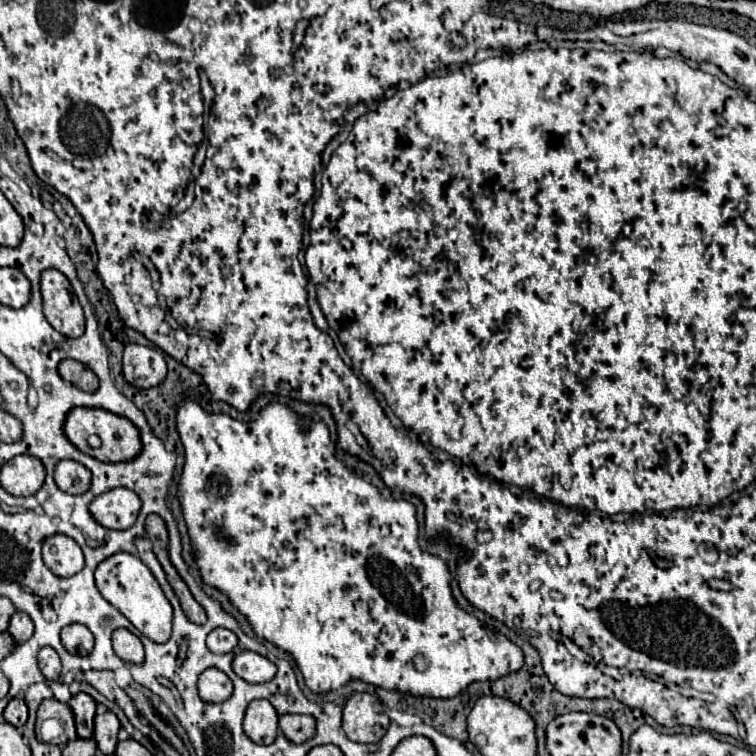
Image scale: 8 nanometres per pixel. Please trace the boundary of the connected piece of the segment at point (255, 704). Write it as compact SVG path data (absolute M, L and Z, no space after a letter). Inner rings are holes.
M256 699L248 705L244 717L244 733L258 745L274 743L278 735L278 713L266 699Z

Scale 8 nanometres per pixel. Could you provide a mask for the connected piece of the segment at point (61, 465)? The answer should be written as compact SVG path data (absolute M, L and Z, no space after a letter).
M58 461L56 467L54 467L54 481L56 485L66 491L66 493L72 493L72 495L80 495L80 493L86 493L90 489L90 477L92 473L76 463L76 461Z

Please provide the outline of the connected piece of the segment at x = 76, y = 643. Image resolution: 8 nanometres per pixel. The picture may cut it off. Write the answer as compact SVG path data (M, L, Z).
M72 623L72 625L62 629L62 645L72 655L76 655L80 651L90 653L94 649L94 635L86 625Z

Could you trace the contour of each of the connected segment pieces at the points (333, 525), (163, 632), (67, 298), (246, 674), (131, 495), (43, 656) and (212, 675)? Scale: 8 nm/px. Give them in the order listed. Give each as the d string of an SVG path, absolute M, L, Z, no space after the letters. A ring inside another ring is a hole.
M184 397L176 405L176 429L180 435L180 441L184 445L184 469L178 485L178 501L182 507L182 515L188 527L194 559L198 565L198 571L202 575L202 581L216 587L220 593L224 593L230 603L250 621L254 633L270 643L274 643L284 653L290 653L298 665L298 669L304 675L304 683L312 693L330 693L346 685L350 679L360 679L370 685L388 689L388 691L400 691L400 693L412 693L414 697L436 697L436 699L452 699L458 693L462 693L470 683L474 681L496 681L504 675L516 673L524 665L524 655L518 645L514 645L504 633L488 627L480 619L472 617L468 611L458 607L452 587L450 587L450 571L444 559L426 553L420 549L418 543L418 519L416 519L416 507L406 499L386 499L378 491L376 485L366 481L362 475L346 467L334 453L334 449L328 447L332 443L330 431L322 419L316 419L310 423L308 431L302 429L304 417L296 411L292 411L284 403L268 403L264 409L260 409L258 417L254 421L238 421L224 413L208 413L202 409L202 405L192 399ZM422 655L428 663L424 671L418 671L414 667L414 657Z
M116 553L102 561L96 569L96 587L100 595L114 605L142 635L154 643L166 643L172 633L172 605L164 597L150 569L130 553Z
M44 269L40 273L40 291L42 291L42 305L48 323L66 337L80 337L84 333L84 313L78 303L78 297L70 289L70 281L56 269Z
M242 651L240 655L236 655L232 661L232 669L238 677L252 685L266 683L276 675L276 665L254 651Z
M118 487L98 495L90 503L90 515L106 529L128 529L134 525L140 505L142 503L134 491Z
M42 647L40 653L38 653L38 667L40 667L42 675L44 675L48 681L58 679L60 669L62 669L58 653L56 653L52 647Z
M206 669L198 679L198 691L204 703L222 703L232 695L232 681L218 669Z

